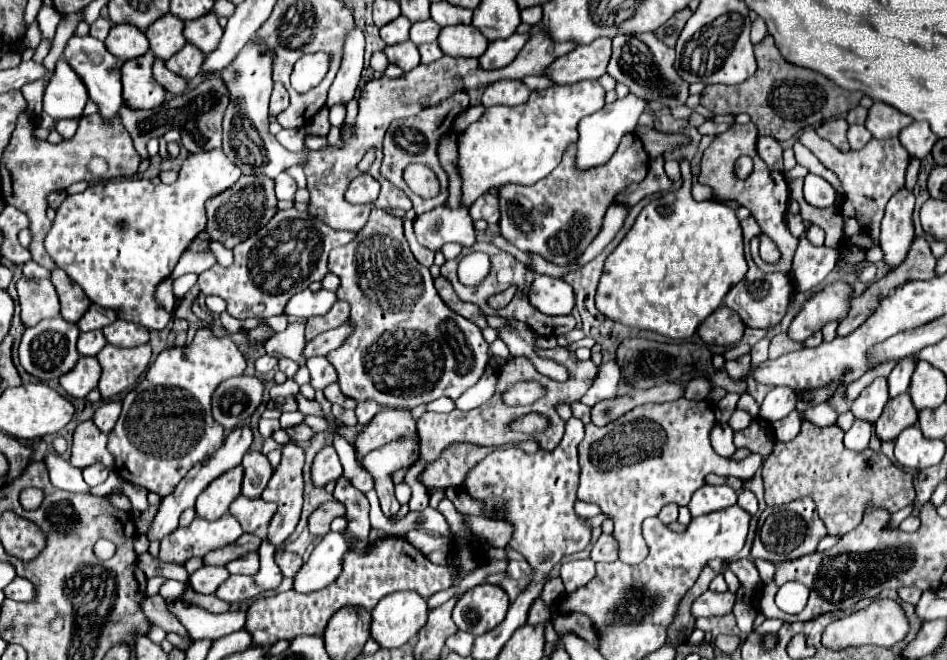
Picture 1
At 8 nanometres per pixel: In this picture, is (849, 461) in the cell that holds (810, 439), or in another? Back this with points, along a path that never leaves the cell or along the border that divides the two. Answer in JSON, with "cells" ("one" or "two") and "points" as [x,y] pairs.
{"cells":"one","points":[[826,465]]}

